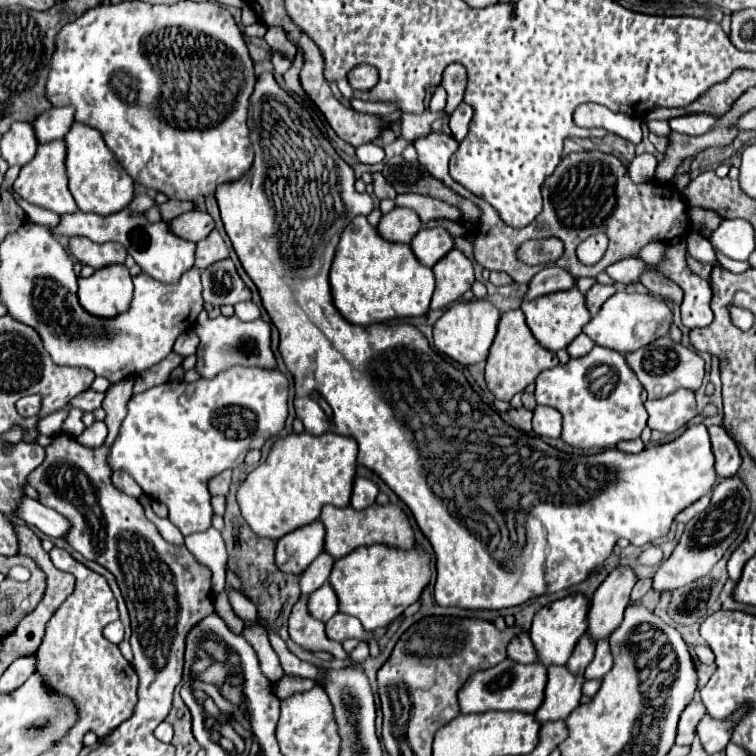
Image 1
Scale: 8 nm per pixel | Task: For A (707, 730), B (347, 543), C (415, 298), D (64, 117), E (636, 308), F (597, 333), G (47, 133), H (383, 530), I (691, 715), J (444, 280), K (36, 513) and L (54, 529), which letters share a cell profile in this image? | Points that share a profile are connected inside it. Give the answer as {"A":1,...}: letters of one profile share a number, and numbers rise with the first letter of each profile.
{"A":1,"B":2,"C":3,"D":4,"E":5,"F":5,"G":4,"H":2,"I":6,"J":7,"K":8,"L":8}

